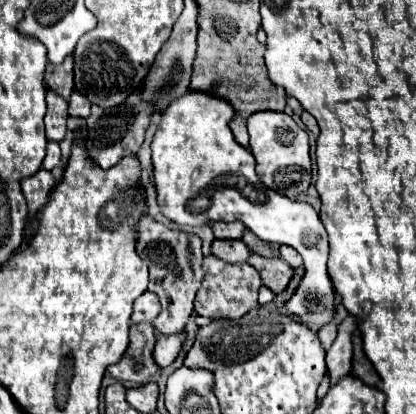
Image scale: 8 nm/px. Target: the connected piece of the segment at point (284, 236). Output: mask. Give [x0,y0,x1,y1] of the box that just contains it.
[151,90,335,332]

